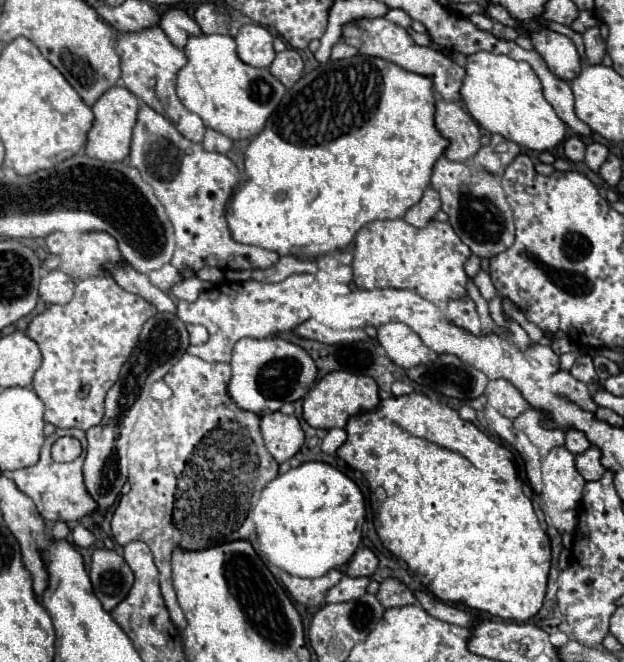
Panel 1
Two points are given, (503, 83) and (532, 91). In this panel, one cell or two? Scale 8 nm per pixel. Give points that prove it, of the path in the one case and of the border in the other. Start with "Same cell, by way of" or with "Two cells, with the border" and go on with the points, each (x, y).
Same cell, by way of (514, 91)

